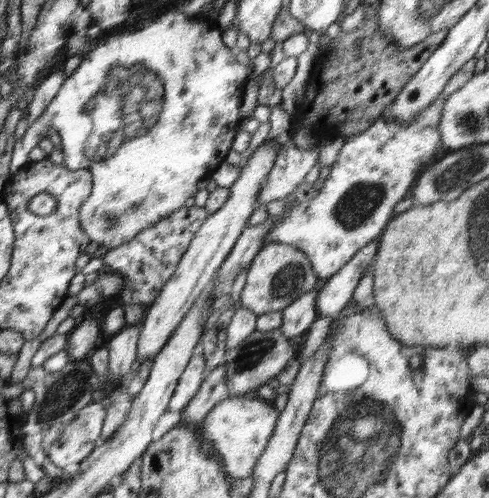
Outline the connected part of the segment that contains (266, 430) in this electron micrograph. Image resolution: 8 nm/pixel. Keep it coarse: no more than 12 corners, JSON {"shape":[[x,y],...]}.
{"shape":[[229,396],[199,424],[228,476],[248,478],[279,412]]}

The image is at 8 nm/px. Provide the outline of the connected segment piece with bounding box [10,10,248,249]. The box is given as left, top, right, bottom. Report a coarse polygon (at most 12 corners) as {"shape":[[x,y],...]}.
{"shape":[[215,20],[104,33],[16,141],[90,169],[116,248],[225,161],[247,67]]}

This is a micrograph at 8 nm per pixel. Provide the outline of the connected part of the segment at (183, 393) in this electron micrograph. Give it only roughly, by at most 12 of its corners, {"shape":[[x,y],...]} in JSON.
{"shape":[[202,337],[167,410],[181,412],[206,377]]}

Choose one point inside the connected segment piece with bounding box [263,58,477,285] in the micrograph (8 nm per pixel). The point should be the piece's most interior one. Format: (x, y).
(374, 170)

